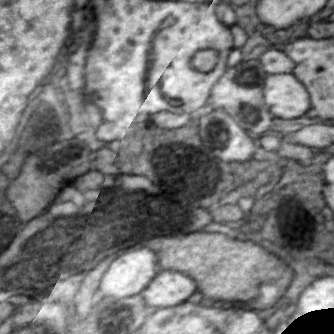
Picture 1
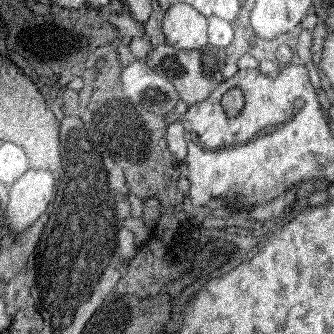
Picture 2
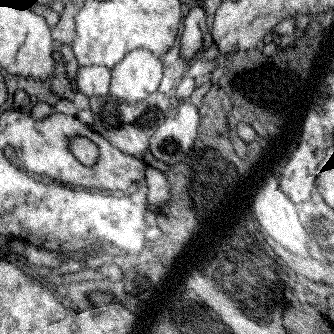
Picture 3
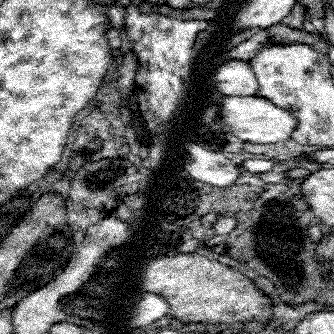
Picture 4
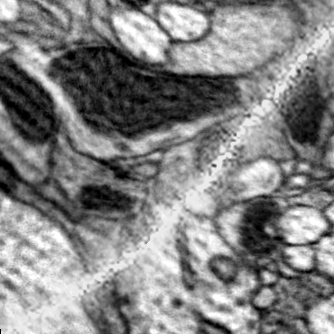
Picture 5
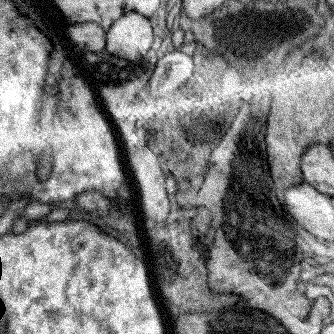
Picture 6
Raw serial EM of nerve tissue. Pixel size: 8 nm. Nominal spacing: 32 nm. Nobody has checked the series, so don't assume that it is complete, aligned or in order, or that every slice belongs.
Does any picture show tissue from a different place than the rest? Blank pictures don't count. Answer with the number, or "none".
none

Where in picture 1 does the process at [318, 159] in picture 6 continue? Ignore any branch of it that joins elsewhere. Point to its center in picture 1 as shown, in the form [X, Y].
[168, 289]

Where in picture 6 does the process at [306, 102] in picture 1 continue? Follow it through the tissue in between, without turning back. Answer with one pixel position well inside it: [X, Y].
[132, 39]

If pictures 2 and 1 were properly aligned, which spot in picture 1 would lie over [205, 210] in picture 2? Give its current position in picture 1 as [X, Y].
[89, 130]

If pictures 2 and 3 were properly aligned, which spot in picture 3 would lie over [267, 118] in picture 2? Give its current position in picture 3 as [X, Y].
[46, 166]

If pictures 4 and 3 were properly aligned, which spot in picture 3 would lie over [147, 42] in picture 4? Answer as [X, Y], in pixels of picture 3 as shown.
[1, 221]

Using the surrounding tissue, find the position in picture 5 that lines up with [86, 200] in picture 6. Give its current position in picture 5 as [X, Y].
[117, 333]

